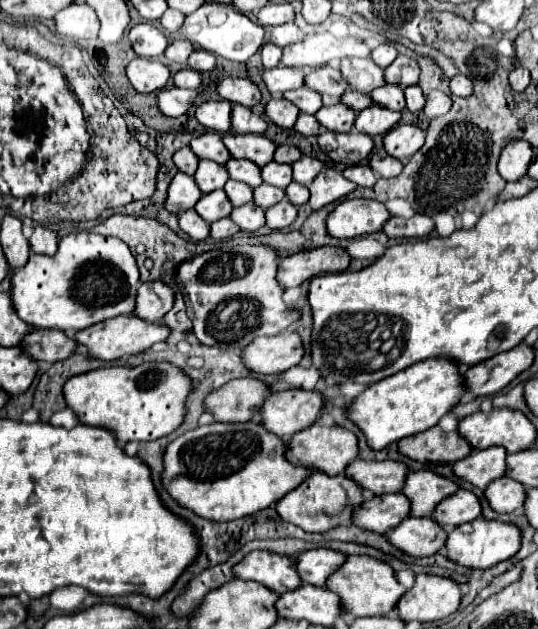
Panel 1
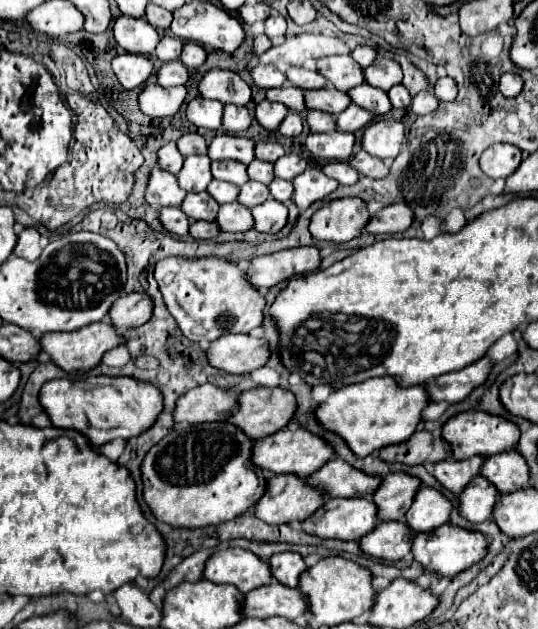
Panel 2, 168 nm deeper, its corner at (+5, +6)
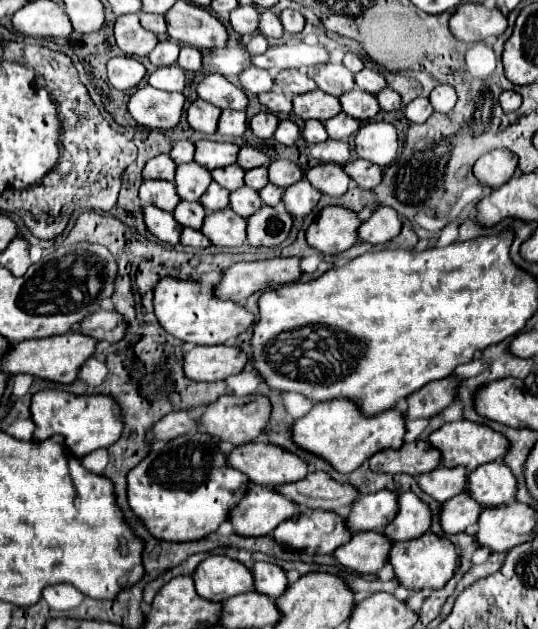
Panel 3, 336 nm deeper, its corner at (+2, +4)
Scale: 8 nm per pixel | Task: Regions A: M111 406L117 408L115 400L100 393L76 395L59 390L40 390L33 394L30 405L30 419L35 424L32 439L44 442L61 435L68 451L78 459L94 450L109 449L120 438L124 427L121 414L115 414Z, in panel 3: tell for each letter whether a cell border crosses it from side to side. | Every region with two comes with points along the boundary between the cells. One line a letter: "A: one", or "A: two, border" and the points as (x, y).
A: one

